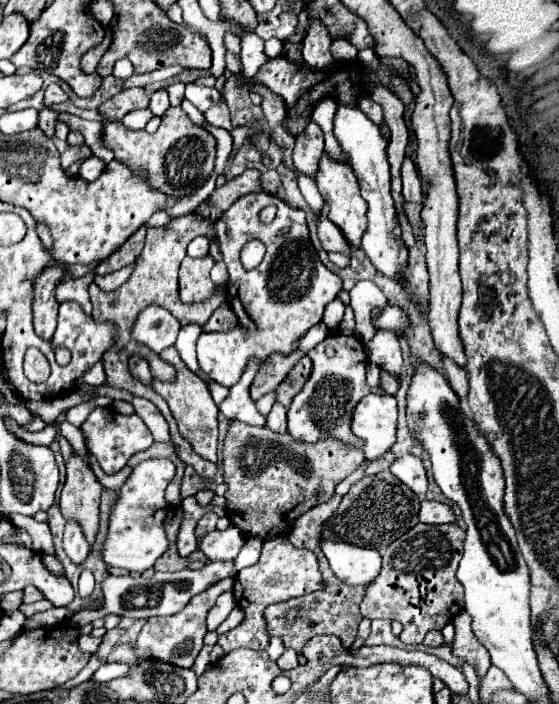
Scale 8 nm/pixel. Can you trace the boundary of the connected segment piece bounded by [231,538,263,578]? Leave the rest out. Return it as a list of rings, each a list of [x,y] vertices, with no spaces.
[[[250,538],[246,541],[246,544],[235,559],[235,568],[232,573],[232,578],[245,567],[254,565],[261,554],[263,541],[259,538]]]

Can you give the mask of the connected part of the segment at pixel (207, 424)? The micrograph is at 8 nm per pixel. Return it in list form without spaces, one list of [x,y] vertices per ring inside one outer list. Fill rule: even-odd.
[[[174,346],[166,348],[160,354],[160,358],[164,358],[170,364],[174,364],[176,370],[178,370],[178,376],[176,376],[174,382],[154,380],[152,388],[168,402],[168,406],[170,406],[170,410],[172,410],[176,422],[178,422],[180,434],[192,444],[194,452],[198,456],[202,456],[204,460],[216,462],[218,460],[218,456],[216,456],[216,452],[218,452],[218,406],[212,400],[208,384],[182,362],[182,358],[180,358],[180,354],[178,354],[178,350]]]

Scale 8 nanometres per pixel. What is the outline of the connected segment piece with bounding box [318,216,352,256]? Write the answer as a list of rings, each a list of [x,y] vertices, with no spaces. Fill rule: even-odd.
[[[326,216],[318,218],[318,238],[328,252],[342,252],[346,256],[352,256],[352,246],[346,244],[346,238],[334,222],[330,222]]]

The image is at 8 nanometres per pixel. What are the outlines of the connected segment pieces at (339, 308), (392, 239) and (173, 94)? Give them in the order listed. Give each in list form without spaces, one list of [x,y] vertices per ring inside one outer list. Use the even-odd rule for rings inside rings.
[[[336,298],[336,300],[332,300],[332,304],[326,308],[322,322],[324,322],[330,330],[338,330],[342,316],[344,316],[344,302],[342,302],[340,298]]]
[[[340,104],[334,118],[334,136],[338,138],[342,150],[350,158],[350,166],[358,178],[362,198],[368,202],[368,230],[362,236],[362,248],[368,254],[370,262],[380,270],[384,276],[398,282],[404,288],[406,278],[404,272],[408,268],[408,248],[402,240],[402,228],[396,214],[394,198],[390,194],[392,176],[390,176],[390,162],[388,162],[388,140],[384,138],[380,126],[372,122],[356,104]]]
[[[178,82],[178,84],[172,84],[166,88],[170,92],[170,104],[172,106],[180,106],[182,100],[184,100],[184,90],[186,90],[186,84]]]

